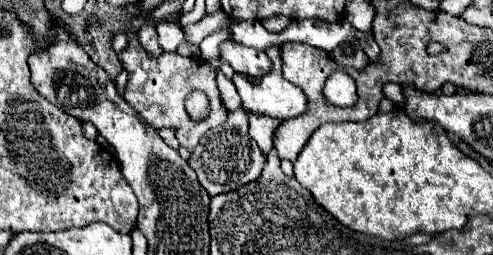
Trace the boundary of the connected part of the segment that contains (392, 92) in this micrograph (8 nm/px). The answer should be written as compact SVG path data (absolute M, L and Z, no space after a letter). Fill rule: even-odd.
M387 82L387 84L383 86L383 94L385 94L385 98L389 98L389 100L393 100L395 104L403 106L403 94L401 94L401 84L393 84L393 82Z

